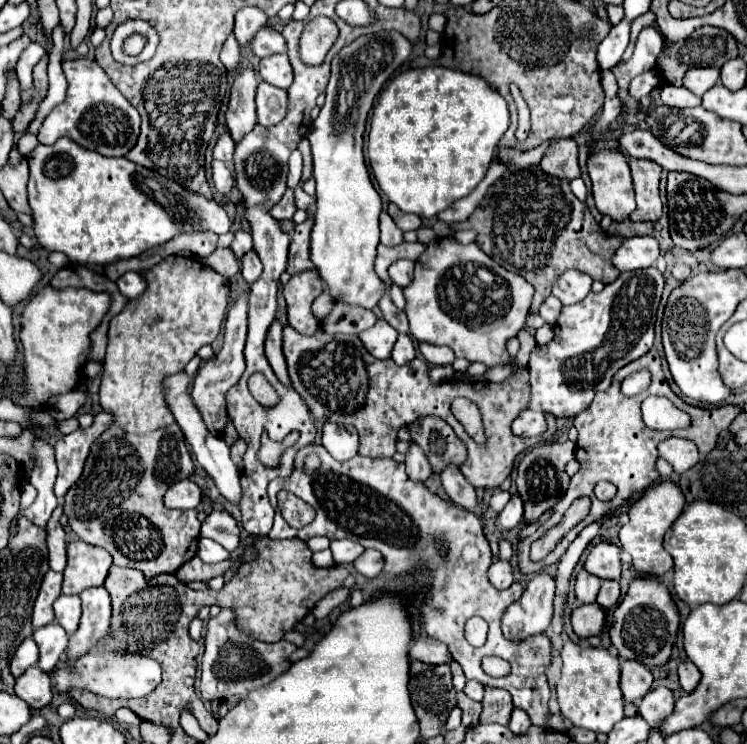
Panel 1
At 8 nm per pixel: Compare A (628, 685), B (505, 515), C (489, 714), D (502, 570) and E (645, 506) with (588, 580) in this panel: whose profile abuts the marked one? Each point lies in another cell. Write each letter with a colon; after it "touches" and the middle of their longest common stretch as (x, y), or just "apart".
A: apart
B: apart
C: apart
D: apart
E: apart

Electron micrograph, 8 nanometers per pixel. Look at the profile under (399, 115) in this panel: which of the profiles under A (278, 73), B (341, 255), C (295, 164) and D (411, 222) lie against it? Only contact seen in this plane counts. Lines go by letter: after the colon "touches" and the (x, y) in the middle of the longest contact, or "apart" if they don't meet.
A: apart
B: touches (377, 95)
C: apart
D: touches (403, 210)

